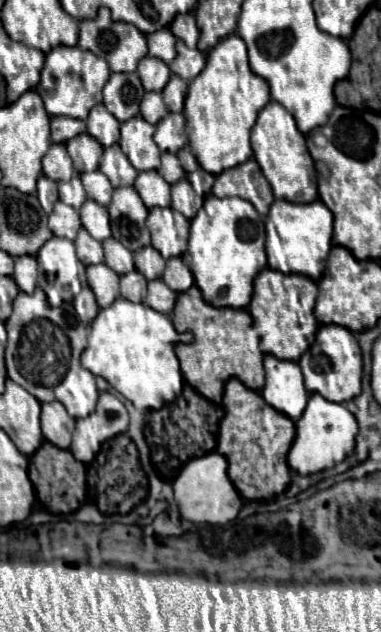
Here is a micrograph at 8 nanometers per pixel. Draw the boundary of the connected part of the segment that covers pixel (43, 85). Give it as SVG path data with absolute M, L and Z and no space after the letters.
M57 46L45 54L45 66L41 70L39 82L39 96L43 96L43 104L51 116L71 116L85 120L89 110L101 104L103 86L109 80L109 66L103 58L95 56L93 52L81 50L77 46Z

